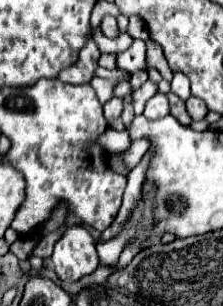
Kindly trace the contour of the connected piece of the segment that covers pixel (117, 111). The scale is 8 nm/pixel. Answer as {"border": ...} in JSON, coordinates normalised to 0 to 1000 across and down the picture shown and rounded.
{"border":[[[574,310],[547,324],[561,327],[538,327],[525,317],[511,317],[466,340],[462,369],[480,392],[534,386],[547,369],[556,337],[592,333],[592,310]]]}

